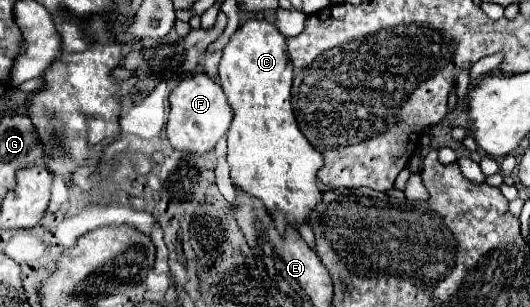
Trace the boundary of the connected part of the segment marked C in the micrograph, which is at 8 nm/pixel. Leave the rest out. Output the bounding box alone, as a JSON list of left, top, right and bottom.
[219,18,323,232]

